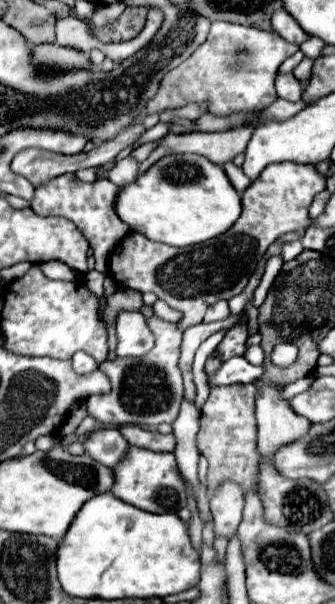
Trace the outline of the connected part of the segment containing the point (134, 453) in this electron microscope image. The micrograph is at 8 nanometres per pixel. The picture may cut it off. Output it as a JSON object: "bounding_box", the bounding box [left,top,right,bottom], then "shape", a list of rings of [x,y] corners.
{"bounding_box":[112,447,186,513],"shape":[[[128,447],[128,453],[124,459],[112,469],[116,481],[112,485],[112,493],[150,513],[178,513],[182,507],[186,507],[186,493],[184,493],[184,481],[180,477],[180,471],[176,467],[176,459],[172,453],[154,453],[148,449]]]}

